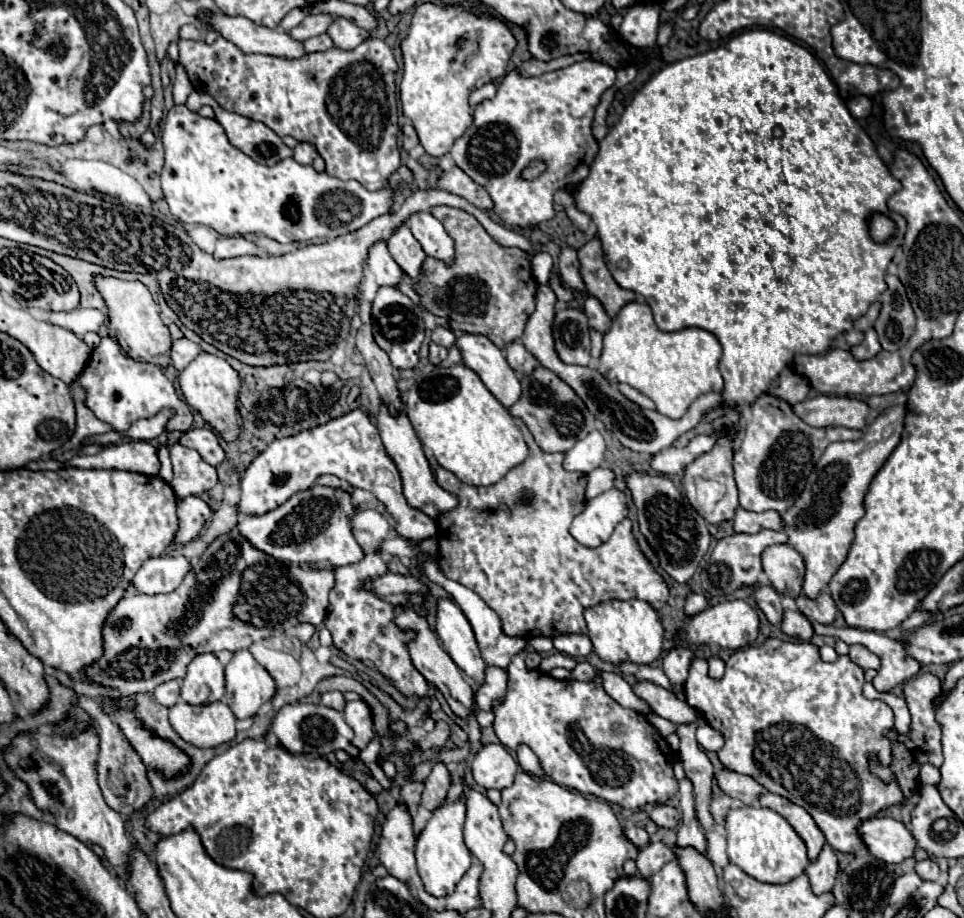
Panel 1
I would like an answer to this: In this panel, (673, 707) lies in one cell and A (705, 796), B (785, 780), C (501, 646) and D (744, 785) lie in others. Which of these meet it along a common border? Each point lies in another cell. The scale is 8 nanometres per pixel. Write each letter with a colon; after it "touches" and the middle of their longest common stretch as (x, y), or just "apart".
A: touches (688, 722)
B: touches (690, 705)
C: apart
D: apart

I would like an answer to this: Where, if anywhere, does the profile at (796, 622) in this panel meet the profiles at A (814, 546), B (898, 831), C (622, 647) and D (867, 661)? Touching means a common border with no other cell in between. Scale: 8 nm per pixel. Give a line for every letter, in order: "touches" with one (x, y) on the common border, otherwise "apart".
A: apart
B: apart
C: apart
D: apart

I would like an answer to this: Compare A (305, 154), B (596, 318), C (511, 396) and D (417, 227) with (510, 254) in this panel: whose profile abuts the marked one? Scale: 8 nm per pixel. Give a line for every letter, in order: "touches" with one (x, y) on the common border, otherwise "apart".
A: apart
B: apart
C: touches (487, 337)
D: touches (447, 235)

